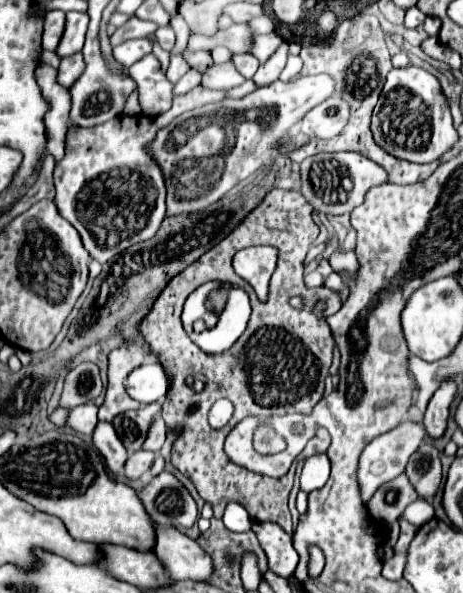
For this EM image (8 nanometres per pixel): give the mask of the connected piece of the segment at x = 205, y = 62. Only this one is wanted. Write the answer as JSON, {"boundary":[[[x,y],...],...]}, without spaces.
{"boundary":[[[201,50],[192,52],[192,57],[188,57],[188,64],[191,64],[191,68],[195,68],[199,72],[205,72],[213,64],[213,60],[208,51]]]}

